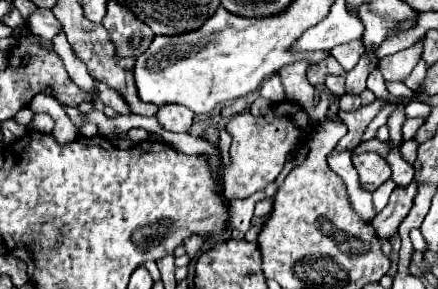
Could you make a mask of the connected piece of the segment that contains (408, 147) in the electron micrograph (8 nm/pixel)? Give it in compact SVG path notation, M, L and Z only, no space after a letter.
M411 139L411 141L403 141L401 147L399 147L403 159L405 159L407 163L411 163L411 165L413 165L415 159L417 159L417 147L419 147L419 143L413 141L413 139Z

